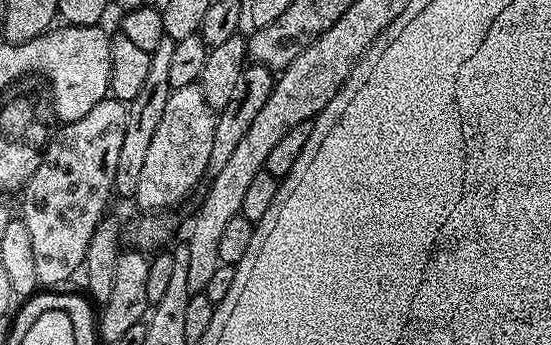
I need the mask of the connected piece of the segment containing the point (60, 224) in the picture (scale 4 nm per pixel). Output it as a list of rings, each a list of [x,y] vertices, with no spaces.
[[[106,98],[94,110],[90,110],[83,118],[78,118],[78,122],[70,122],[63,125],[48,141],[44,149],[44,156],[41,158],[41,164],[29,178],[27,184],[22,188],[24,194],[24,212],[22,218],[26,222],[26,230],[30,230],[30,238],[34,245],[34,266],[38,266],[38,278],[41,285],[44,286],[64,286],[72,275],[79,273],[84,266],[86,258],[86,246],[90,246],[90,238],[94,238],[94,230],[98,228],[101,220],[105,217],[104,210],[108,206],[108,199],[114,196],[114,170],[118,170],[118,153],[122,150],[122,134],[126,134],[126,118],[128,117],[128,105],[122,100],[113,100]]]

